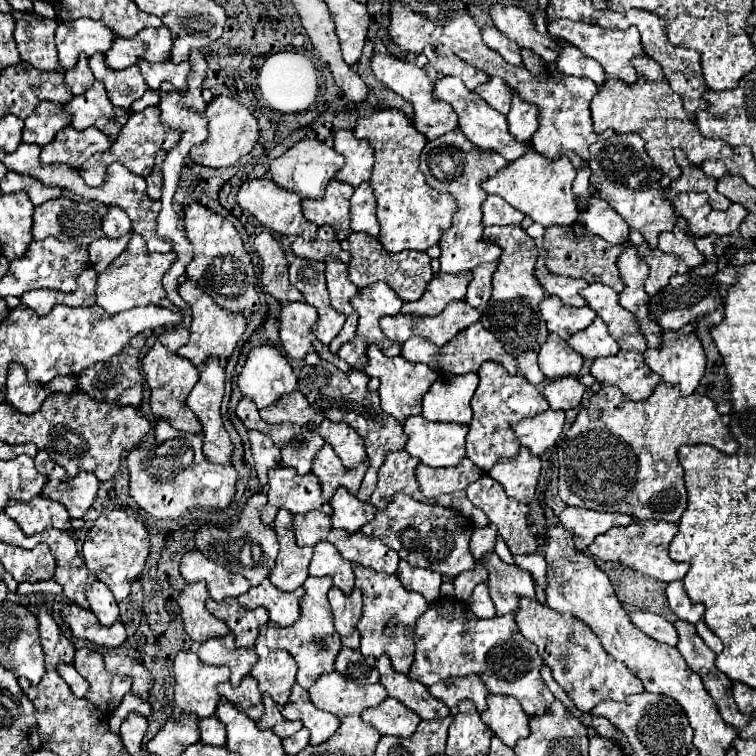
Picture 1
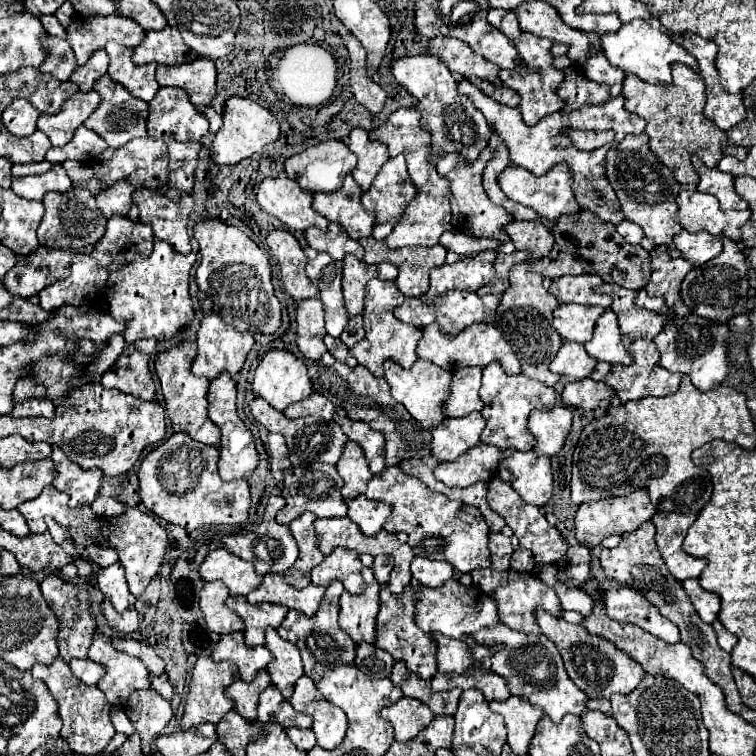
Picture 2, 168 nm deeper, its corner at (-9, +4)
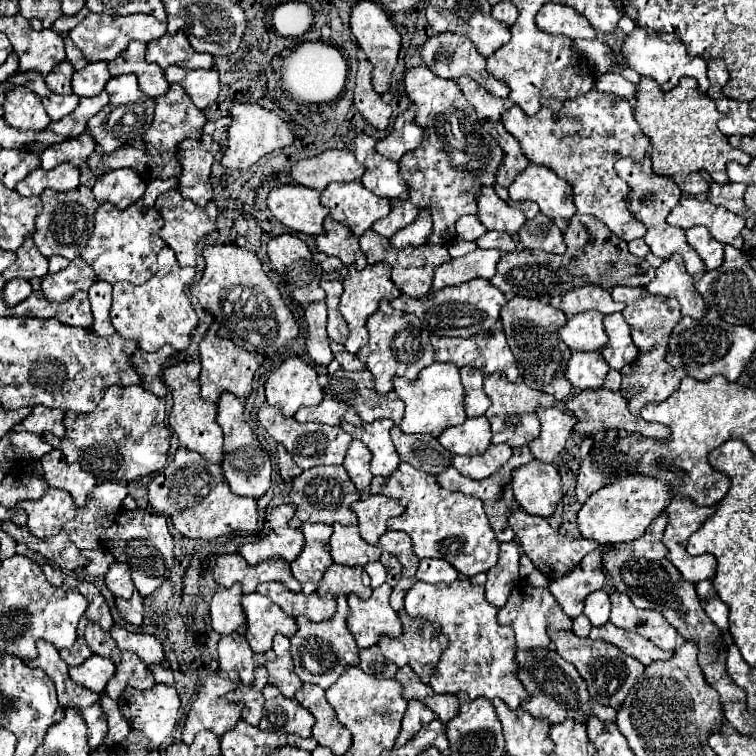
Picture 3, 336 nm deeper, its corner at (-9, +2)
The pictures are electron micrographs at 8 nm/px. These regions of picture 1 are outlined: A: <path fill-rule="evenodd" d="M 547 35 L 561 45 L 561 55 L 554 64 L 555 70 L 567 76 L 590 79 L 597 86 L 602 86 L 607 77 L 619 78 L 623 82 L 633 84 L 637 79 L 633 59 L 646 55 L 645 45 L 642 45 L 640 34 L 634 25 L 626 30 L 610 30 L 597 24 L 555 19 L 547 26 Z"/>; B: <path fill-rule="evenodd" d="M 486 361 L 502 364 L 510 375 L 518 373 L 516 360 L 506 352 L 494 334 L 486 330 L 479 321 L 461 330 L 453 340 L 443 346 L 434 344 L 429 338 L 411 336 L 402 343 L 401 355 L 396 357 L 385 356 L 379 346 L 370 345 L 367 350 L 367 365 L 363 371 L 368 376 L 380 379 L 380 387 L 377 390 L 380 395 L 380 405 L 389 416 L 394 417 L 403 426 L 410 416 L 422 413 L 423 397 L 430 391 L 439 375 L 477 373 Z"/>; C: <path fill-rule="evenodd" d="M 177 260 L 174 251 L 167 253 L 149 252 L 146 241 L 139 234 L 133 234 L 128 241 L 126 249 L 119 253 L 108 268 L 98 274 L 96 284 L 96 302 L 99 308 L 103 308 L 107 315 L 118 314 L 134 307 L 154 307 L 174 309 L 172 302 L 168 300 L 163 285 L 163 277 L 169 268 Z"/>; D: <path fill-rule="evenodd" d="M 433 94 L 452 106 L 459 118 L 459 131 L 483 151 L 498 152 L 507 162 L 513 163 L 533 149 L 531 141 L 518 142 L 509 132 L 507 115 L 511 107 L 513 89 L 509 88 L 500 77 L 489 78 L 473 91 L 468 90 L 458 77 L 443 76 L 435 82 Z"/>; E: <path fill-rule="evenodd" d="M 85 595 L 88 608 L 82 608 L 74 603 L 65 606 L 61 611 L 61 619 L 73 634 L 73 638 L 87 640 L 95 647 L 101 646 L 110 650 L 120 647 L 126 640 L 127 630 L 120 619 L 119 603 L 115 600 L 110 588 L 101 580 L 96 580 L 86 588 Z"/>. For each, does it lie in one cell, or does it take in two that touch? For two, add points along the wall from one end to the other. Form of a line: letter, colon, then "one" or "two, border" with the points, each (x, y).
A: two, border (555, 39), (560, 38), (575, 45), (591, 57), (607, 76)
B: two, border (401, 354), (410, 361), (426, 363), (438, 375)
C: one
D: two, border (473, 91), (497, 111), (506, 115)
E: two, border (87, 608), (103, 624), (109, 625), (119, 619)

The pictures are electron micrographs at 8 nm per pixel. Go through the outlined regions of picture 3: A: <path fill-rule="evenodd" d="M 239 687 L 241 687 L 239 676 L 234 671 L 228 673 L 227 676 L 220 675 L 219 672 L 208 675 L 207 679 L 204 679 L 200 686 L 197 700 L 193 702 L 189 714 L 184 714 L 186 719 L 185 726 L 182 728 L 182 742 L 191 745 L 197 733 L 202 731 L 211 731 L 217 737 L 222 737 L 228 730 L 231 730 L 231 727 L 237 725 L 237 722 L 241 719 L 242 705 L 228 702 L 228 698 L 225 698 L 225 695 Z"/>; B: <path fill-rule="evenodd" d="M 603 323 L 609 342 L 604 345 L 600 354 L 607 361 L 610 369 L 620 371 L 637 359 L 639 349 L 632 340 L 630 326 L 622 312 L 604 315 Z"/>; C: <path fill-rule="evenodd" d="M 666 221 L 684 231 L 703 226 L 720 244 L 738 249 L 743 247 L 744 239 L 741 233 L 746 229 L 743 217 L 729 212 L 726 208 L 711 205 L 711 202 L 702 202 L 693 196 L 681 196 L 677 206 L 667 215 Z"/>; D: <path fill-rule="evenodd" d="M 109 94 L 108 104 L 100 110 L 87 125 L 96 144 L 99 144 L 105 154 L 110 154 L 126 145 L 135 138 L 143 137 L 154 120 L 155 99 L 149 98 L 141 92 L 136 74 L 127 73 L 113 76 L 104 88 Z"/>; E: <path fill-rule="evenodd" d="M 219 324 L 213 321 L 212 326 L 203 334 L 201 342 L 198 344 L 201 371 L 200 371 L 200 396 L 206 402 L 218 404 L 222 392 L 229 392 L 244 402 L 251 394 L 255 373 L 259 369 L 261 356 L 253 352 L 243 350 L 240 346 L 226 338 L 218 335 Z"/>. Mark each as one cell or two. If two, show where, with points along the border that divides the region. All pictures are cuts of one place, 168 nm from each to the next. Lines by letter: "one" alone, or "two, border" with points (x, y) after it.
A: one
B: one
C: one
D: one
E: one

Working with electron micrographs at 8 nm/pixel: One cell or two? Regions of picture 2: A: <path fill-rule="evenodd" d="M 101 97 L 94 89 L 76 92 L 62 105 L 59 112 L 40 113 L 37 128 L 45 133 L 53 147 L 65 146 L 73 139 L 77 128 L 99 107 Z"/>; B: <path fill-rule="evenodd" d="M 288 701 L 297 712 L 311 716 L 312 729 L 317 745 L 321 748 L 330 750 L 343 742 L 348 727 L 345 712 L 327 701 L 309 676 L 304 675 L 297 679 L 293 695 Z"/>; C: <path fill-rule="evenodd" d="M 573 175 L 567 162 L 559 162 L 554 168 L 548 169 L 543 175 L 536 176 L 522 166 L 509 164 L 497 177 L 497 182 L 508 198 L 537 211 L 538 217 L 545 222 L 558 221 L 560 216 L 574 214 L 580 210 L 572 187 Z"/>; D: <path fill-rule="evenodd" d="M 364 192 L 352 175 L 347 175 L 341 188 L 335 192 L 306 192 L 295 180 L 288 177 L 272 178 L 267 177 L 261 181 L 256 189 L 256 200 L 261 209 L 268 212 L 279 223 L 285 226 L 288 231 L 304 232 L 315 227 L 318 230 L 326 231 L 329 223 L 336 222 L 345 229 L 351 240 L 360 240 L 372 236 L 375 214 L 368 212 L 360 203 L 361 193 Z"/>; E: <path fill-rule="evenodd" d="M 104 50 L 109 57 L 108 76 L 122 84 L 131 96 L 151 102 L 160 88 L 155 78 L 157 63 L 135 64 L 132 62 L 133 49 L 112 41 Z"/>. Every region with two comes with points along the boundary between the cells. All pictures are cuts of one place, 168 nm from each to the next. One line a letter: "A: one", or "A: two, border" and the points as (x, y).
A: one
B: one
C: one
D: two, border (313, 193), (311, 199), (312, 207), (329, 222)
E: one

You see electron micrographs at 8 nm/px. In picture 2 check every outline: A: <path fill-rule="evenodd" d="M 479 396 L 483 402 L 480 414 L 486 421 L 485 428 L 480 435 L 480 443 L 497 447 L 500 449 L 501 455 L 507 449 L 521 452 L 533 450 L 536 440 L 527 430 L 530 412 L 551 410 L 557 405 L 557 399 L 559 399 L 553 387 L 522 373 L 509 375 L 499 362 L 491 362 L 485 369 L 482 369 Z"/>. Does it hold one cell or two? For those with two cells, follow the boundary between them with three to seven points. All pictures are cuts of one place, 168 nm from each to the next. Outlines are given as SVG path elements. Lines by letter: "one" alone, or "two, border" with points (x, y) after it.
A: one

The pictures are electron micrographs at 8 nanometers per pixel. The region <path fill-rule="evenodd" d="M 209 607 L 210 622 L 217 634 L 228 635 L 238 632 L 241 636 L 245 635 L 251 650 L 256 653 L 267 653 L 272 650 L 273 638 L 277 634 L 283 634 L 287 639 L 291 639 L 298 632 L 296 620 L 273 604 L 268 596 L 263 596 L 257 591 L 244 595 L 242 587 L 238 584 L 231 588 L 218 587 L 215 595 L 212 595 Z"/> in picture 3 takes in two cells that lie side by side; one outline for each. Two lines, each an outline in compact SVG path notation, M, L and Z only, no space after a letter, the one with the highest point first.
M235 584L231 588L218 587L210 601L210 622L219 635L238 632L244 636L247 631L247 617L241 605L244 592Z
M255 591L244 595L241 605L247 617L247 631L244 635L253 652L267 653L272 650L273 638L277 634L291 639L298 632L296 620L273 604L268 596Z

